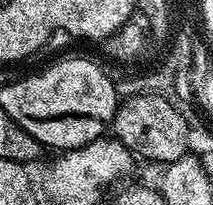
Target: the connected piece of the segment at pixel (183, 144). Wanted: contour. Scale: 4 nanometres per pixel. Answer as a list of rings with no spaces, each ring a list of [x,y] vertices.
[[[140,94],[119,103],[110,123],[111,137],[121,142],[133,155],[141,154],[152,162],[167,164],[189,153],[188,122],[181,107],[161,94]]]

